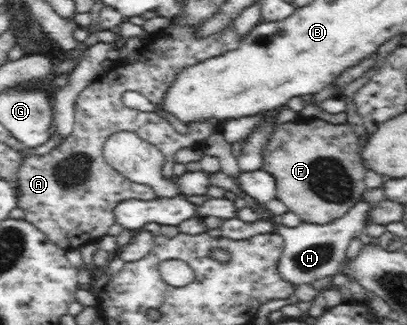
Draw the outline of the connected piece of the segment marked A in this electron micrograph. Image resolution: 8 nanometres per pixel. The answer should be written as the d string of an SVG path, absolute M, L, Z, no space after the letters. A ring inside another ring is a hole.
M170 26L164 32L154 38L154 42L146 44L140 54L142 60L134 66L116 68L108 74L104 74L92 85L87 86L78 93L75 100L75 122L72 132L58 146L47 153L38 155L30 154L25 157L22 168L18 172L16 185L18 186L18 206L24 214L23 220L32 223L49 238L49 241L56 243L62 250L78 249L81 246L98 240L108 234L108 228L117 222L114 208L122 201L131 198L138 201L154 200L157 198L156 191L143 190L142 186L132 186L131 180L121 176L116 169L112 168L104 158L103 146L111 134L120 131L128 131L137 134L142 140L157 146L165 156L164 175L172 177L174 170L174 154L179 148L192 148L192 150L206 150L218 134L226 134L226 122L229 118L210 118L199 122L178 122L173 114L160 112L158 106L165 95L167 88L174 82L176 74L184 70L186 66L198 65L203 60L218 57L228 50L237 49L240 42L244 40L241 35L230 30L220 29L206 37L196 36L198 26ZM128 90L136 90L150 100L150 110L140 111L130 108L124 104L122 94Z

